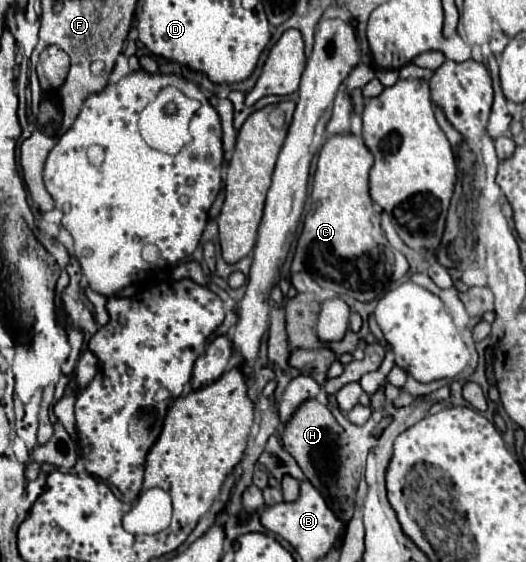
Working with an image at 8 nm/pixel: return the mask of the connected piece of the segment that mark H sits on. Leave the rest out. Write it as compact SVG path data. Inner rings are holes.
M307 399L299 405L299 409L291 415L291 419L285 423L279 439L283 441L285 449L295 457L297 465L303 469L307 481L323 495L327 501L327 507L343 521L343 525L349 525L355 513L355 475L343 475L341 471L341 455L339 455L339 433L343 429L339 427L333 413L321 405L317 399Z

